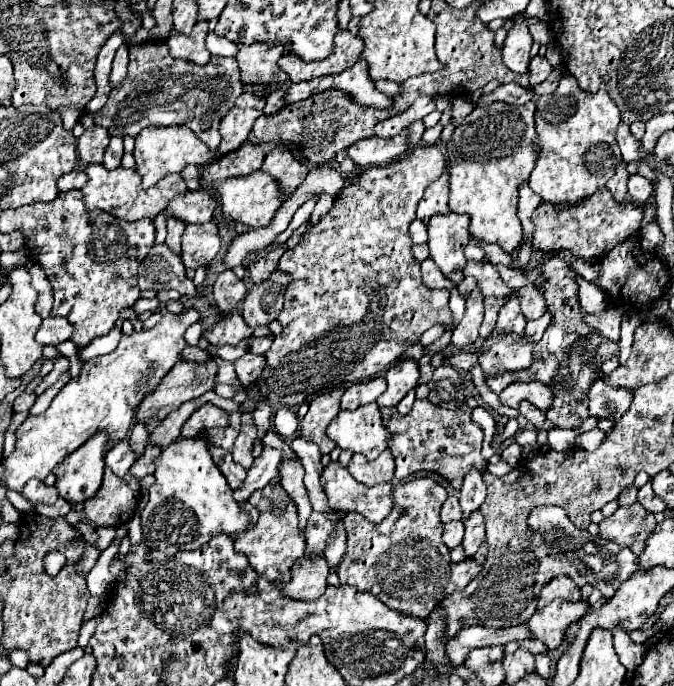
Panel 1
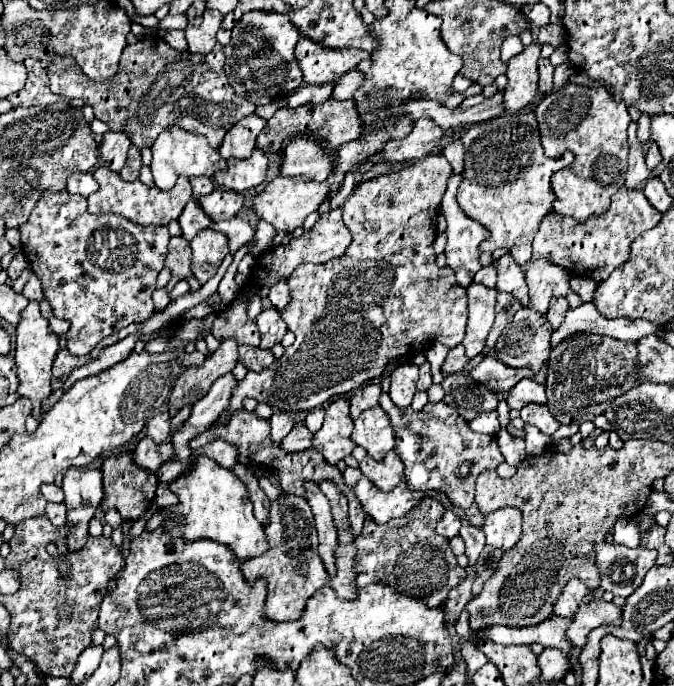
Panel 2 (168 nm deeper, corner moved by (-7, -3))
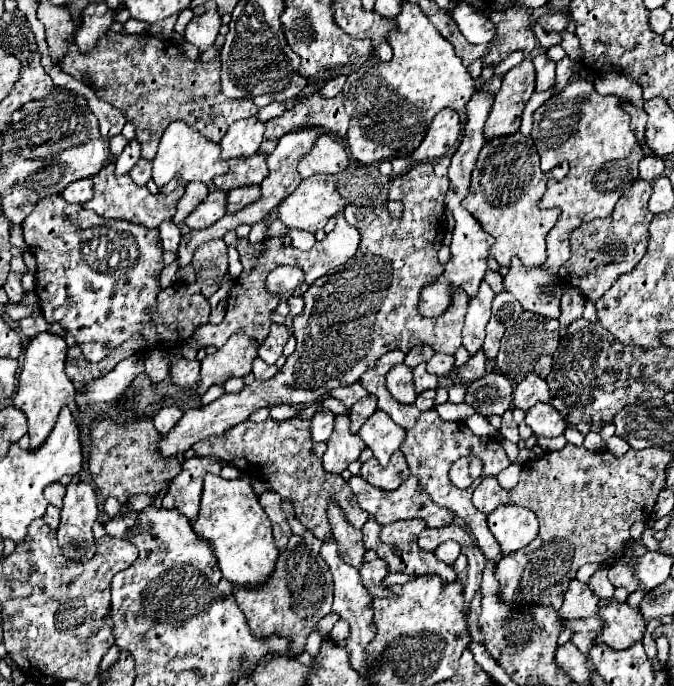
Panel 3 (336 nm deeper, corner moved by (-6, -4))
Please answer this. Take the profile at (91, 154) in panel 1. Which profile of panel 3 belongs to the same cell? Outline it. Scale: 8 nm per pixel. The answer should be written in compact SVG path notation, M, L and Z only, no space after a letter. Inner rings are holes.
M137 140L129 142L129 144L123 148L123 152L117 156L117 160L115 160L115 172L127 174L127 172L133 168L133 164L139 160L139 152L141 152L139 142L137 142Z

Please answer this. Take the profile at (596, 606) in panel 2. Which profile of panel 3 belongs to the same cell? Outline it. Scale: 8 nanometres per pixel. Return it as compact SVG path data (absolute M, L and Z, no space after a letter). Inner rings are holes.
M599 600L597 614L603 620L603 632L599 632L595 644L607 644L615 650L623 650L643 638L645 622L637 608L617 600Z

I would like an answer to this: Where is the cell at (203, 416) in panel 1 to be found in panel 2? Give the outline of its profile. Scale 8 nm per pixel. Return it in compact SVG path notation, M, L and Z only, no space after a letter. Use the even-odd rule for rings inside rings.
M236 411L236 415L232 415L232 419L228 421L228 427L212 427L200 435L196 435L192 441L190 441L190 449L198 449L198 447L204 447L206 443L210 441L216 441L216 439L222 439L222 441L228 441L232 443L236 449L238 449L238 457L240 457L240 463L244 465L252 465L252 467L260 467L260 465L266 465L266 469L274 471L280 481L282 481L282 489L286 493L292 493L292 495L302 495L304 497L304 483L308 481L314 481L314 483L322 483L324 479L328 481L334 481L338 485L340 491L344 491L344 495L348 497L349 505L349 522L352 527L352 533L354 535L360 535L362 531L362 525L364 525L364 517L366 513L362 511L362 505L358 501L358 497L352 493L352 489L348 489L344 485L344 479L342 479L342 473L338 469L334 469L332 465L324 463L324 457L320 453L316 453L314 449L306 449L302 453L288 453L288 451L282 451L278 447L278 443L274 443L270 439L270 421L266 419L260 419L256 413L248 413L248 411Z

